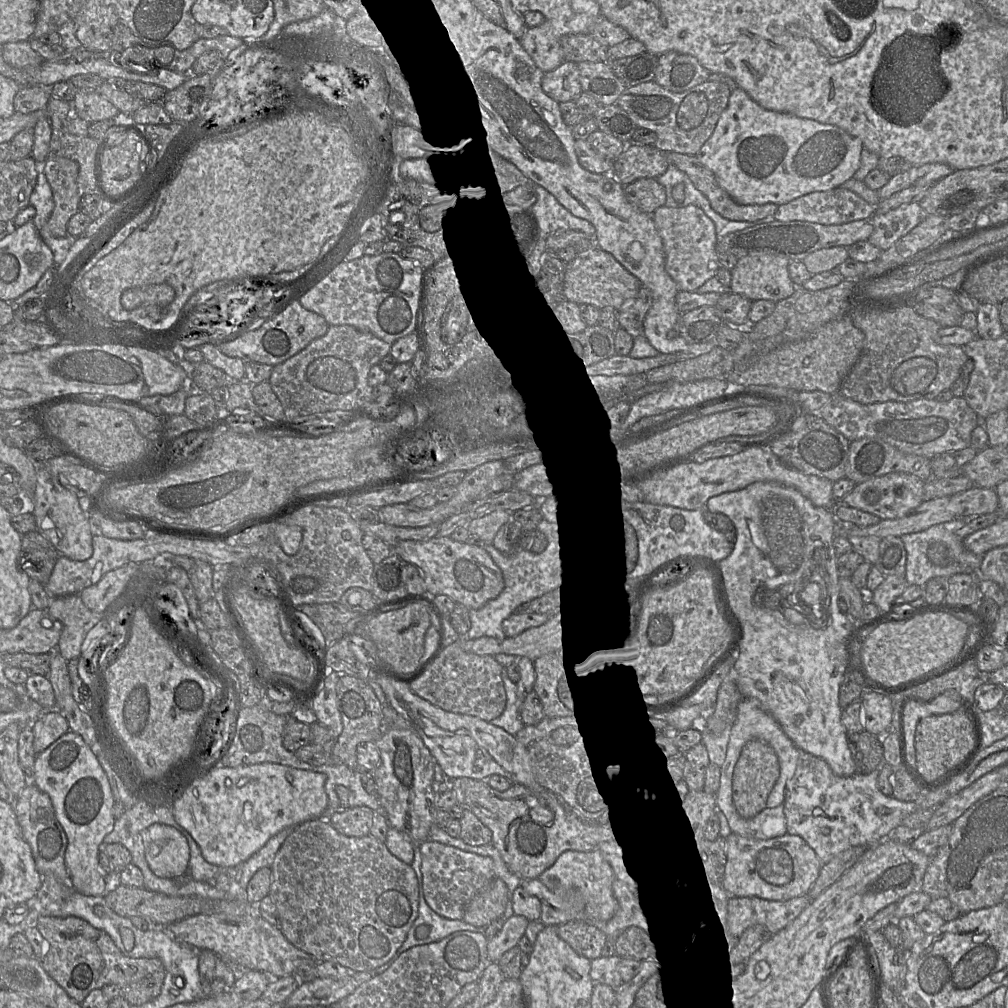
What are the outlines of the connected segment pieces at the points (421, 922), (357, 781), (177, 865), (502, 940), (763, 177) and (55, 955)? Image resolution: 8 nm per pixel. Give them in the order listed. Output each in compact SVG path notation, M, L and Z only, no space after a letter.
M420 845L414 847L414 860L411 864L416 872L419 885L419 914L408 932L407 938L396 955L387 963L375 970L375 975L387 971L407 950L434 942L458 931L474 931L484 933L485 927L476 927L463 920L451 920L437 914L427 903L424 895L422 876L422 855Z
M333 764L315 767L315 772L327 777L325 791L328 806L319 820L330 823L333 814L350 807L366 806L374 811L380 808L378 799L365 790L358 771L344 764Z
M154 823L141 832L145 859L158 877L180 879L190 859L187 839L174 827Z
M513 915L502 929L487 942L487 955L490 962L498 962L506 951L518 944L525 935L529 920L524 916Z
M736 87L730 94L728 105L725 110L722 112L716 127L710 136L710 138L703 144L696 157L699 161L710 169L719 185L730 195L730 197L741 205L751 205L751 204L766 204L774 203L776 205L782 205L788 203L798 197L803 195L819 192L819 191L828 191L834 188L840 187L848 179L852 178L855 172L860 166L861 152L864 149L861 140L845 130L832 125L818 122L816 120L801 118L795 115L776 112L772 110L767 110L755 102L746 91L740 87Z
M40 916L36 925L48 942L48 950L41 960L45 971L68 994L81 1003L94 989L115 984L131 1005L141 1005L156 998L162 989L165 968L158 958L132 958L124 955L103 930L75 917Z

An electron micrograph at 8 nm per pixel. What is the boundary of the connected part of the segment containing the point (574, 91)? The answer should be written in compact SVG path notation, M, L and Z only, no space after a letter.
M564 61L544 74L541 86L544 93L558 103L575 102L582 94L578 64Z

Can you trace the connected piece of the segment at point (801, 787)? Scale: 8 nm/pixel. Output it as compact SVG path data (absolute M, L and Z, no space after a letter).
M800 750L795 773L785 786L783 812L787 833L800 836L814 850L822 865L853 846L873 847L887 839L890 831L900 826L906 816L917 811L918 806L915 802L900 801L880 792L877 779L886 764L883 757L877 768L869 774L855 773L840 777L833 773L823 759Z

